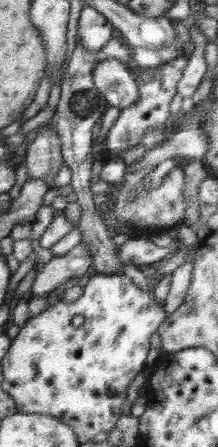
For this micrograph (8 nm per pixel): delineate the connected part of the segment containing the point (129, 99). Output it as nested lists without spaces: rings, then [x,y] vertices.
[[[101,57],[92,70],[93,83],[109,106],[123,110],[140,98],[139,86],[129,66],[114,58]]]

